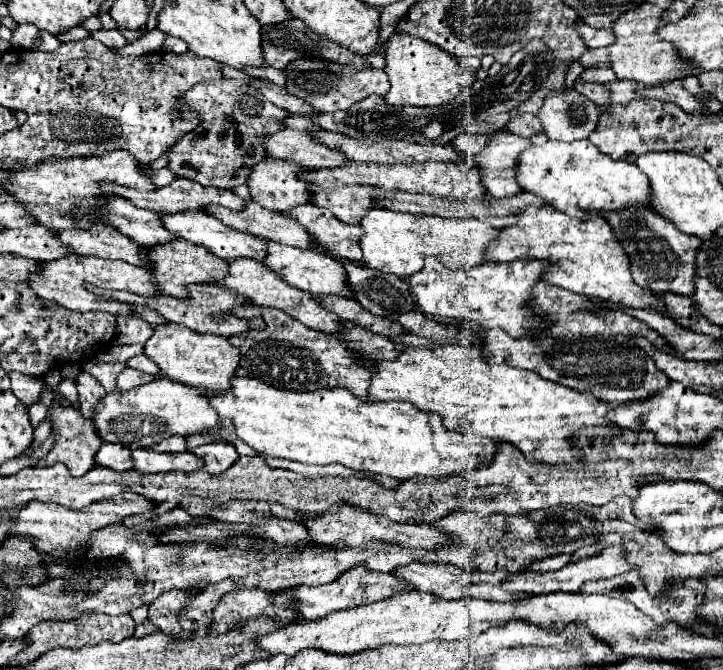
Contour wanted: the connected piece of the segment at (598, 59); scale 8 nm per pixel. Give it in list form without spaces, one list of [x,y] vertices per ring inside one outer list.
[[[588,49],[580,63],[584,67],[610,67],[610,53],[608,49]]]

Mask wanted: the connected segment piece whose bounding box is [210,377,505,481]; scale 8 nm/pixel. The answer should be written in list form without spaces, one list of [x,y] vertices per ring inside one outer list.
[[[234,377],[232,389],[228,389],[226,393],[212,395],[210,405],[218,411],[220,423],[224,419],[232,419],[232,423],[236,425],[238,439],[248,443],[256,453],[264,457],[282,457],[306,465],[340,463],[354,471],[388,475],[398,481],[406,481],[416,475],[442,479],[458,473],[470,473],[482,467],[484,463],[488,465],[497,453],[498,445],[505,442],[503,438],[480,437],[474,433],[446,429],[438,413],[422,411],[410,403],[362,403],[346,389],[320,389],[314,393],[298,393],[270,387],[252,377]]]

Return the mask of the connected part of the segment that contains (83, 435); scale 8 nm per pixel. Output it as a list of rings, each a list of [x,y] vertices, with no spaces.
[[[54,403],[54,405],[50,407],[50,417],[52,417],[52,423],[54,423],[52,433],[54,433],[58,439],[56,439],[56,445],[52,447],[52,451],[46,455],[46,459],[42,459],[42,461],[38,463],[38,467],[64,463],[74,477],[82,477],[84,473],[88,473],[88,471],[96,465],[94,457],[96,457],[96,453],[98,453],[98,449],[100,449],[100,445],[102,445],[102,439],[100,439],[100,435],[96,433],[94,423],[92,423],[90,419],[82,417],[82,413],[76,411],[74,407],[62,407],[62,405],[58,405],[58,403]]]

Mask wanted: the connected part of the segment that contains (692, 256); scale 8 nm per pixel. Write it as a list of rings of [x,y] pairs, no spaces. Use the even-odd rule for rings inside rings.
[[[642,209],[638,213],[618,211],[604,213],[604,219],[612,225],[618,241],[624,245],[632,261],[634,281],[642,287],[650,287],[656,293],[676,293],[676,295],[694,295],[694,277],[696,277],[696,253],[702,245],[702,239],[682,233],[672,221]]]

